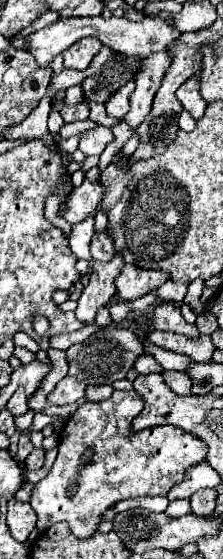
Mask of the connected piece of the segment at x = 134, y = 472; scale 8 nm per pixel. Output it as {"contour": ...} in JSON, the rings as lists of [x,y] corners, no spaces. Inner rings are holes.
{"contour":[[[115,390],[107,400],[101,402],[85,402],[77,408],[77,412],[67,420],[67,424],[61,430],[59,436],[59,456],[49,470],[49,474],[35,484],[31,506],[37,512],[37,530],[43,532],[55,522],[69,522],[71,532],[75,538],[91,538],[97,532],[97,524],[101,522],[101,516],[107,508],[115,506],[121,500],[135,498],[135,496],[167,496],[171,486],[179,484],[185,476],[185,470],[205,458],[205,444],[197,438],[191,438],[191,434],[181,432],[175,426],[155,426],[141,432],[131,432],[131,422],[144,408],[141,397],[135,392],[123,392]],[[85,450],[95,450],[93,460],[81,468],[81,456]],[[77,482],[79,490],[72,497],[67,496],[67,488]]]}

